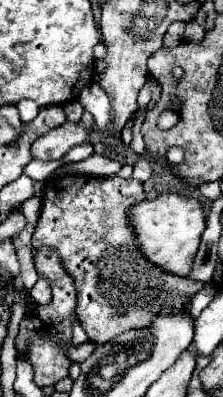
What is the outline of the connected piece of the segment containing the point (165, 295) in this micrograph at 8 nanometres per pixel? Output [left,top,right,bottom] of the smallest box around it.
[32,176,204,344]

